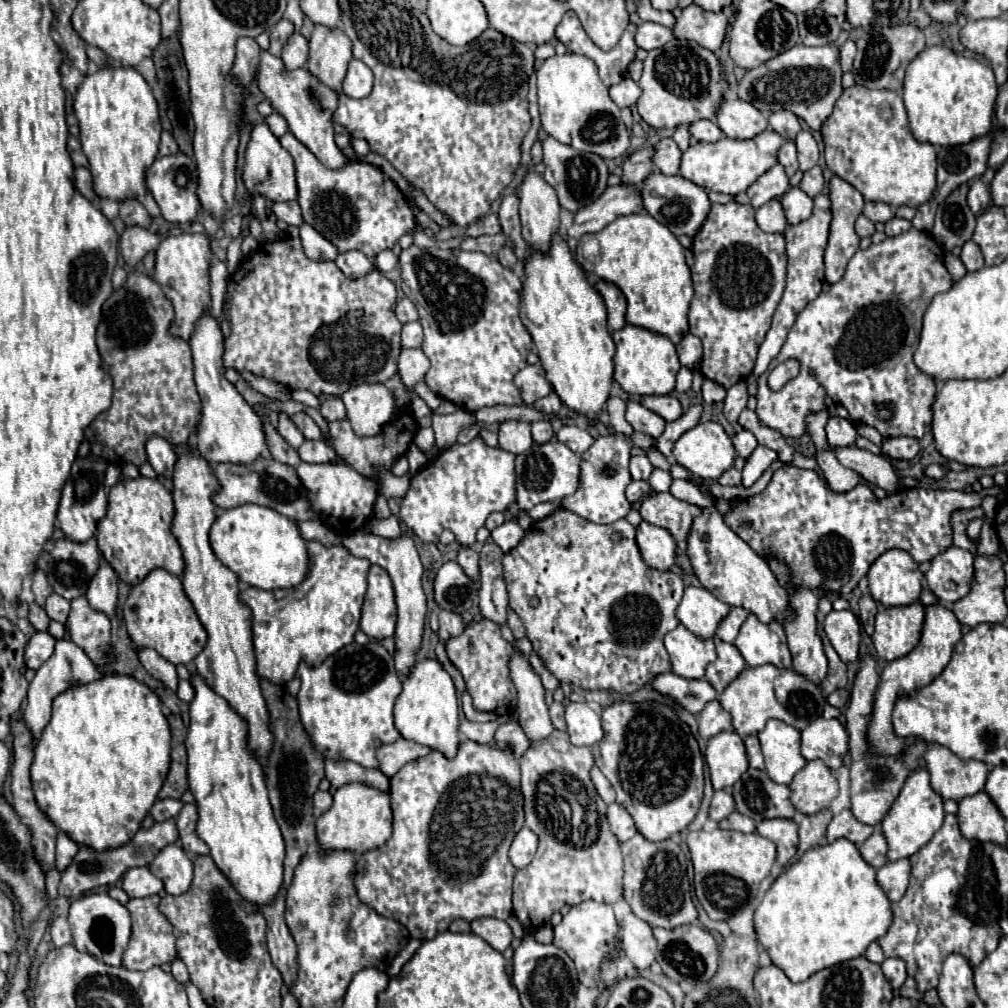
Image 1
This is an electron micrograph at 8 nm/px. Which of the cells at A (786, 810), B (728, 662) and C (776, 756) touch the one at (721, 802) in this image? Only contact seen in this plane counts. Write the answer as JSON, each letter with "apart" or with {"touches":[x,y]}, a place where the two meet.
{"A":{"touches":[734,800]},"B":"apart","C":"apart"}

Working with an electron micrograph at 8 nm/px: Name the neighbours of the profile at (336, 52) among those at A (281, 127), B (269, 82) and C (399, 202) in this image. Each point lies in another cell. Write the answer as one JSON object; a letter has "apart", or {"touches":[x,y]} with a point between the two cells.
{"A":"apart","B":{"touches":[321,81]},"C":"apart"}

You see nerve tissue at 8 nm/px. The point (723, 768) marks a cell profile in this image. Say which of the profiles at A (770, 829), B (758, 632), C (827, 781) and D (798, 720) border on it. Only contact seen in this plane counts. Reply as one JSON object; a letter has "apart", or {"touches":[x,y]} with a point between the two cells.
{"A":"apart","B":"apart","C":"apart","D":{"touches":[737,732]}}

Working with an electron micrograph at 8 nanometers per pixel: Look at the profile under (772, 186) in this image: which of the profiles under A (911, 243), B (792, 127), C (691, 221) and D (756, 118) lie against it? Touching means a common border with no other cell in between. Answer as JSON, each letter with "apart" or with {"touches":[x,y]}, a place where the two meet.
{"A":"apart","B":"apart","C":"apart","D":"apart"}

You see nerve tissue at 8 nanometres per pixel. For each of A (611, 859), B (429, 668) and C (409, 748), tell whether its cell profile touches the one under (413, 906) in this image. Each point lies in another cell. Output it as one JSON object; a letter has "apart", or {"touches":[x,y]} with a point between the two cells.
{"A":{"touches":[521,791]},"B":{"touches":[445,754]},"C":{"touches":[409,762]}}

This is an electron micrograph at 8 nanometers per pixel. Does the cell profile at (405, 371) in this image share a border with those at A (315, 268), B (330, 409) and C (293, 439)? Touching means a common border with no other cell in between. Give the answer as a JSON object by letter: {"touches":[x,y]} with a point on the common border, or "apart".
{"A":{"touches":[397,360]},"B":"apart","C":"apart"}

